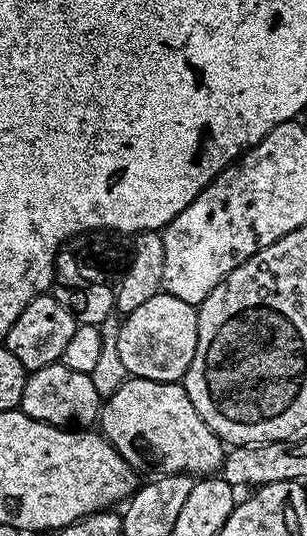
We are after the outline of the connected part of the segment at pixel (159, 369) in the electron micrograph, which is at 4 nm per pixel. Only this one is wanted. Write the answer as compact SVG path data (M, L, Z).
M162 291L135 306L132 313L122 318L123 326L115 337L115 351L121 355L128 374L154 381L182 382L189 363L193 363L193 351L197 351L198 318L196 306Z

